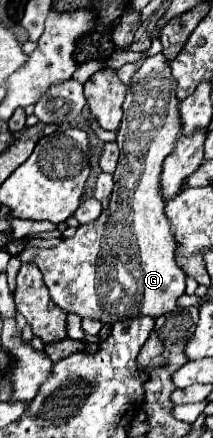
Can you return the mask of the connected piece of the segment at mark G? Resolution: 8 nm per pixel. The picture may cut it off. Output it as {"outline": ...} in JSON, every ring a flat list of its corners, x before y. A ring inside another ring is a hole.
{"outline":[[162,53,146,57,140,69,134,73,124,101,124,117,118,129,118,147,120,163,114,171,114,193,108,209,102,211,98,223,80,225,72,239,62,239,52,249,24,249,22,263,32,261,40,267,44,283,50,291,54,303,68,311,76,313,82,319,98,319,106,325,116,321,148,315,160,317,178,307,178,297,184,295,186,275,174,261,176,239,172,239,170,223,164,215,164,199,160,193,160,171,164,157,174,149,174,143,180,135,180,117,178,117,178,99,176,99,176,81,170,75,170,65]]}

